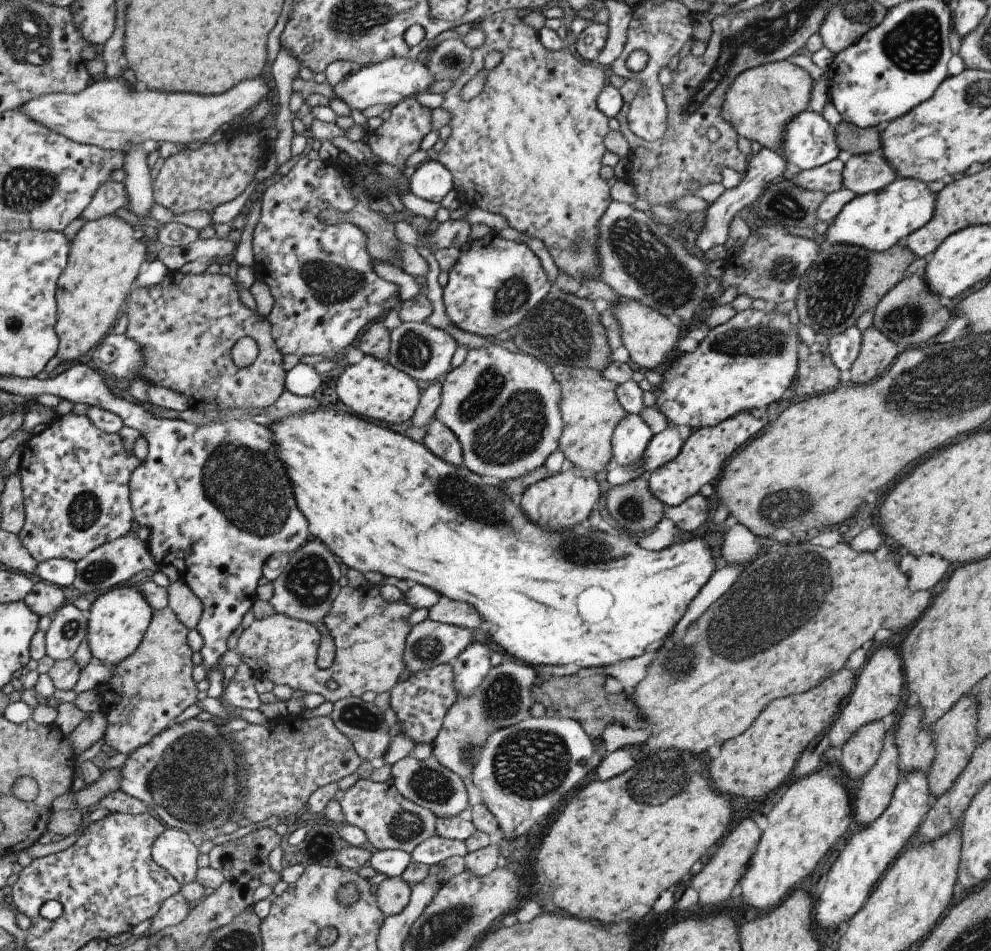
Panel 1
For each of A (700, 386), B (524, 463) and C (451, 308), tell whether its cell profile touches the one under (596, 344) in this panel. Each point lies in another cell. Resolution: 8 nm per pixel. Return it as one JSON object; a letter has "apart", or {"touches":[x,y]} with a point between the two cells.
{"A":"apart","B":{"touches":[537,359]},"C":{"touches":[533,305]}}

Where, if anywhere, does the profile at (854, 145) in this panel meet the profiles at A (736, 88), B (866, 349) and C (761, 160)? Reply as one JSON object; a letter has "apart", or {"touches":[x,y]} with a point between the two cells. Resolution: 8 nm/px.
{"A":"apart","B":"apart","C":"apart"}

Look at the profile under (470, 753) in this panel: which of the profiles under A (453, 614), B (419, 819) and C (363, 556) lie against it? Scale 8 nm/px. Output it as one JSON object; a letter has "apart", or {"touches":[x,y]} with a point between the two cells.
{"A":"apart","B":"apart","C":{"touches":[519,660]}}

